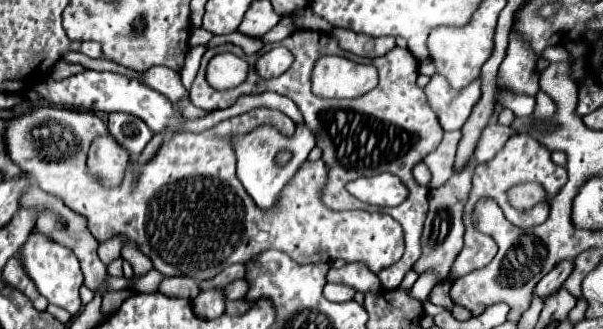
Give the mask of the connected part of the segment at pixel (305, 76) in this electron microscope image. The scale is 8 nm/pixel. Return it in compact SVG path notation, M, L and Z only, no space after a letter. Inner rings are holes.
M298 30L292 36L288 36L286 40L280 42L284 48L288 48L294 54L294 64L278 78L272 80L264 80L258 76L254 64L258 60L260 54L254 56L246 56L242 52L242 48L234 46L234 44L222 44L216 48L210 48L200 64L198 76L192 82L190 88L190 102L198 108L204 108L208 112L212 110L220 110L220 108L228 108L232 106L240 96L244 94L262 94L262 92L278 92L284 94L288 98L292 98L296 102L296 106L300 108L302 116L304 116L304 124L314 132L316 136L316 146L322 150L322 160L328 166L328 184L324 188L324 204L332 210L366 210L366 212L384 212L390 214L392 218L396 218L402 228L404 228L404 240L406 240L406 250L404 256L384 268L378 278L382 282L382 286L386 290L394 290L400 286L404 274L414 266L414 262L420 258L422 254L422 244L420 244L420 236L422 236L422 226L426 220L426 212L428 212L428 188L418 186L412 178L412 168L414 164L418 164L426 154L430 154L434 150L434 146L438 146L438 142L442 140L444 130L438 124L438 116L434 114L426 94L422 88L418 88L416 78L418 78L418 62L412 58L412 54L404 48L394 48L388 54L388 60L370 60L370 58L358 58L354 56L354 62L360 64L372 64L378 68L378 76L380 82L374 90L370 90L366 96L354 98L354 100L328 100L328 98L320 98L314 96L312 86L310 86L310 74L316 66L316 60L322 56L346 56L350 58L350 52L344 52L338 48L338 42L330 36L330 34L322 34L322 32L308 32L308 30ZM218 52L234 52L236 56L248 60L250 64L250 74L248 80L244 84L240 84L234 90L212 90L206 82L206 64L212 56L216 56ZM382 172L390 172L394 176L398 176L406 188L410 190L408 198L394 208L380 208L380 206L370 206L360 202L358 198L354 198L344 186L350 180L356 180L360 176L376 176Z

